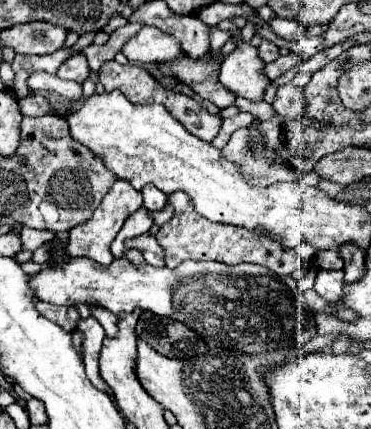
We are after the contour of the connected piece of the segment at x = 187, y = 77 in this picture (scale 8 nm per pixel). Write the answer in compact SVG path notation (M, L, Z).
M231 38L223 48L221 48L221 54L219 58L215 60L211 54L207 54L205 58L201 60L193 60L189 58L187 54L167 62L169 64L169 70L175 78L179 78L183 84L187 84L197 96L213 102L217 108L227 108L233 105L233 100L235 100L235 94L229 92L217 80L217 74L221 68L221 62L223 58L233 52L237 48L237 38Z

